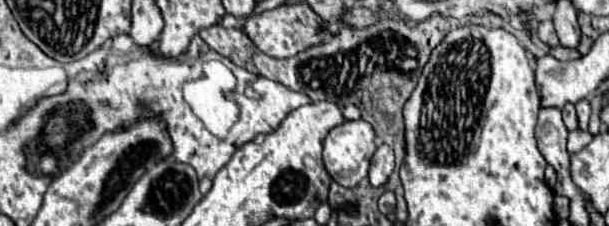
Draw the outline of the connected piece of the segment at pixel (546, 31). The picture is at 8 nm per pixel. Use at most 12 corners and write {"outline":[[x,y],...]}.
{"outline":[[553,22],[539,24],[539,40],[551,48],[559,46]]}

